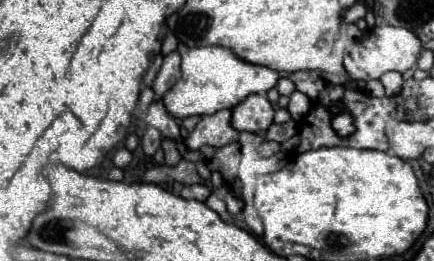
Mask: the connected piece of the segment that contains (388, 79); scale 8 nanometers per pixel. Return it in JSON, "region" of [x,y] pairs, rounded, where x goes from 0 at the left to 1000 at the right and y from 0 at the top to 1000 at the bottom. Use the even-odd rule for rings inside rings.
{"region":[[[903,272],[903,280],[885,280],[885,287],[876,295],[876,310],[880,310],[880,326],[889,333],[889,364],[912,364],[912,356],[922,356],[926,318],[931,318],[926,287],[912,280],[912,272]]]}

